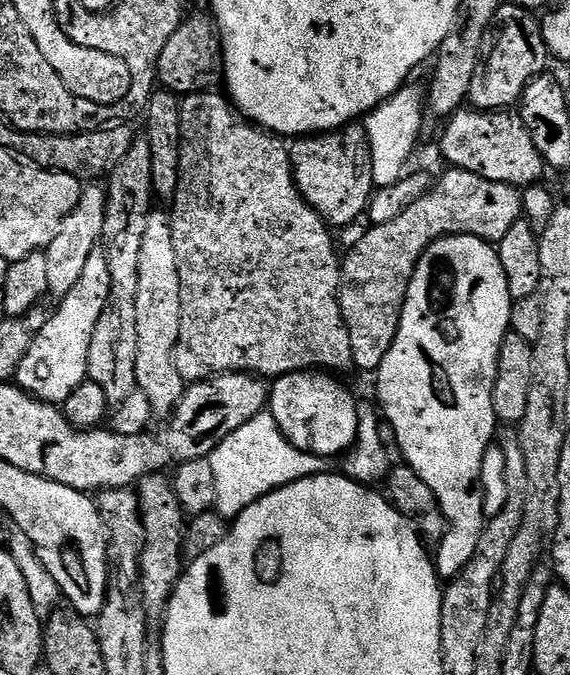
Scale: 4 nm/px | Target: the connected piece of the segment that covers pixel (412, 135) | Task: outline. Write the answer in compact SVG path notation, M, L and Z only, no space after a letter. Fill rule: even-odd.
M412 87L399 88L389 100L384 100L373 108L363 121L364 128L368 131L376 188L390 186L405 175L409 167L408 159L411 158L412 151L416 148L416 139L420 136L420 127L426 124L425 93Z

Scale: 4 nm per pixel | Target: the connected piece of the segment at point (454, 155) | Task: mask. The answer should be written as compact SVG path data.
M465 106L448 117L443 128L440 152L449 160L447 163L451 167L490 178L490 182L511 184L521 190L545 179L546 165L542 154L538 154L538 146L534 146L530 130L526 130L522 118L515 111L482 112L479 108Z

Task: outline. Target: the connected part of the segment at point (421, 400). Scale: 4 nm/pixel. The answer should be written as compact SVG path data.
M443 236L441 240L436 240L422 254L418 266L414 270L414 278L408 287L406 302L402 310L402 318L398 326L398 334L386 354L382 358L380 367L374 373L376 379L376 396L379 411L383 419L392 427L392 432L396 435L396 444L400 447L400 452L404 455L403 463L412 468L434 490L434 498L438 498L438 506L442 506L442 514L448 523L448 529L442 539L434 548L434 563L436 571L441 581L447 582L460 574L460 571L474 558L474 550L478 550L478 538L482 538L482 530L486 523L484 516L484 488L480 485L480 475L484 472L484 455L488 452L488 447L493 447L494 437L498 432L498 421L494 414L494 382L498 378L498 354L506 334L510 331L512 323L510 314L512 313L512 295L506 286L506 274L502 274L502 262L499 251L487 240L479 240L477 236Z

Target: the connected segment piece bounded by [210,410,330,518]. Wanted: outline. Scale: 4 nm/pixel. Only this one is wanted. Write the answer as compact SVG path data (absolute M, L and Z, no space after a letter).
M271 411L259 412L250 422L238 426L234 434L230 434L220 445L214 449L210 457L212 469L214 470L214 490L216 491L215 511L225 518L235 518L240 515L246 506L250 506L260 496L265 496L274 491L291 484L293 480L301 480L307 476L319 476L320 473L329 471L330 460L326 456L315 456L309 452L298 450L285 438L278 422L274 422Z

